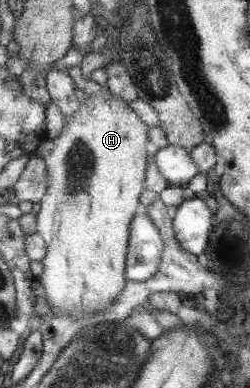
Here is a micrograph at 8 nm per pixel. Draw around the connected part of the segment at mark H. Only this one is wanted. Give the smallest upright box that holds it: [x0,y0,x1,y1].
[33,89,150,318]

